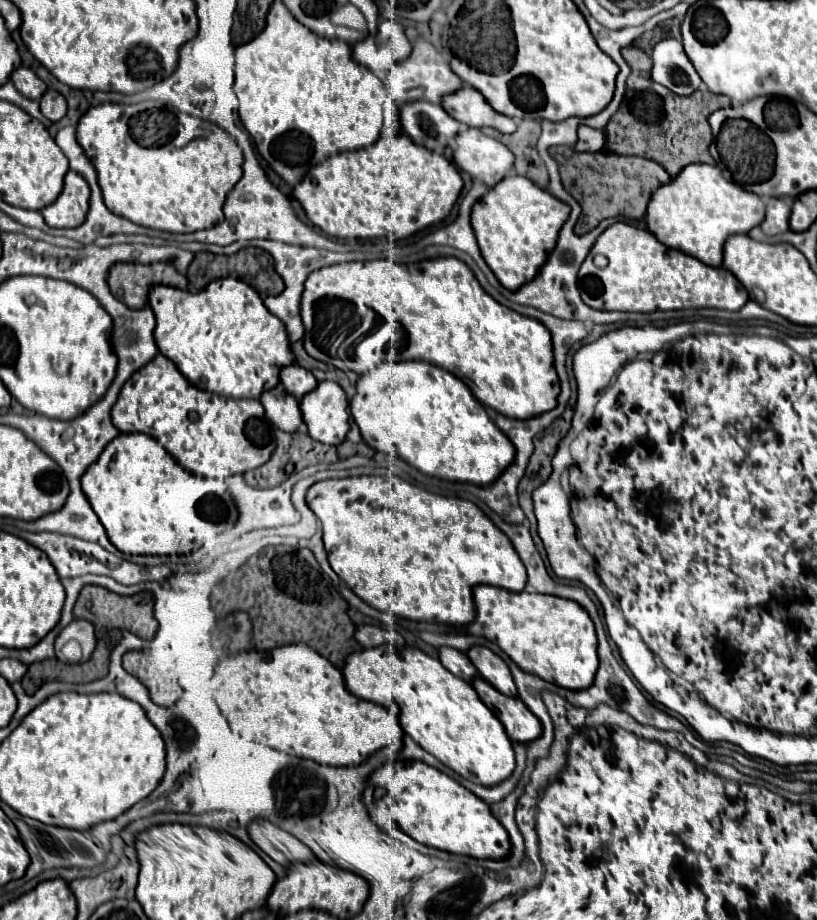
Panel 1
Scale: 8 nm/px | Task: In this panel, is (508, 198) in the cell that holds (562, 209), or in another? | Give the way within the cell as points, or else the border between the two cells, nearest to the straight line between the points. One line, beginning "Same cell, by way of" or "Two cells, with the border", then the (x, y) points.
Same cell, by way of (531, 195)

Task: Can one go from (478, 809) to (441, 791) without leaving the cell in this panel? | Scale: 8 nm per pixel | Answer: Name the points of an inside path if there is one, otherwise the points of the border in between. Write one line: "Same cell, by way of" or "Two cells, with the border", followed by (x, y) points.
Same cell, by way of (460, 800)

